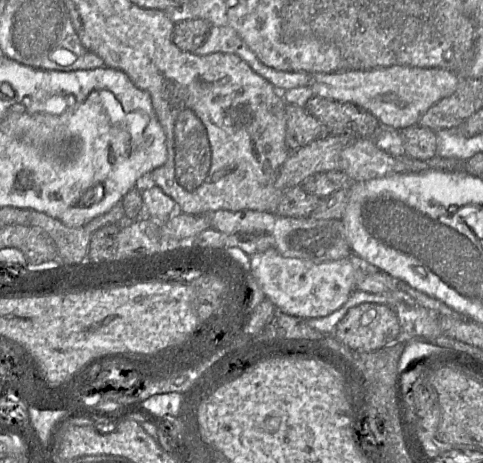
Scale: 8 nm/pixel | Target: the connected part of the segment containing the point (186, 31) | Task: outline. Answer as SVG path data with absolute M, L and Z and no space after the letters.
M185 19L174 23L173 43L181 50L195 52L209 37L212 25L203 19Z

